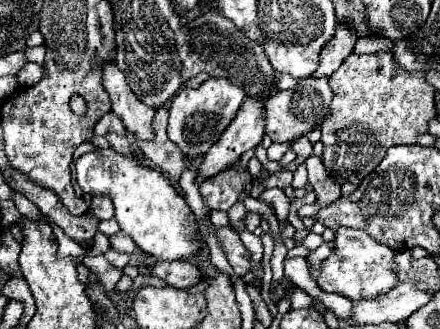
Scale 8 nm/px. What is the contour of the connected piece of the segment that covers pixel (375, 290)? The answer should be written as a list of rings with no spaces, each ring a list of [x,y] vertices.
[[[338,229],[336,249],[324,261],[322,273],[316,279],[316,283],[326,293],[338,293],[352,301],[376,299],[380,293],[386,293],[400,283],[394,255],[396,253],[392,249],[388,249],[382,243],[376,243],[374,239],[368,237],[368,233],[362,233],[358,229]]]

